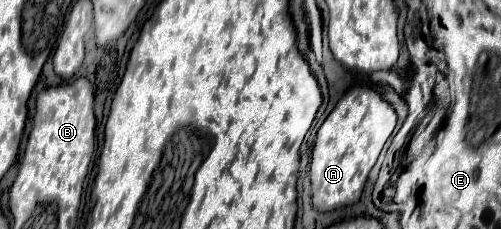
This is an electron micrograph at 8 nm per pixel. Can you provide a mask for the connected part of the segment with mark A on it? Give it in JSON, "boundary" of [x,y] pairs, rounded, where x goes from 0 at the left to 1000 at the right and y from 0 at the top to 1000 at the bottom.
{"boundary":[[[703,380],[631,581],[619,703],[619,860],[631,921],[663,921],[719,869],[739,738],[790,555],[790,485],[739,380]]]}

